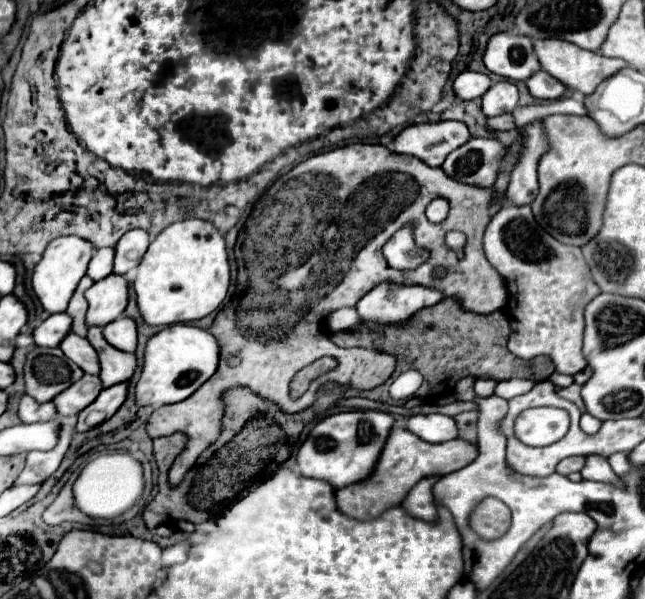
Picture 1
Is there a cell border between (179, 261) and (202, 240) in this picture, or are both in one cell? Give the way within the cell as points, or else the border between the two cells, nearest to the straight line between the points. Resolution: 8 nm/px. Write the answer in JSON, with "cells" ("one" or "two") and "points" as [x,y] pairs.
{"cells":"one","points":[[202,242]]}

